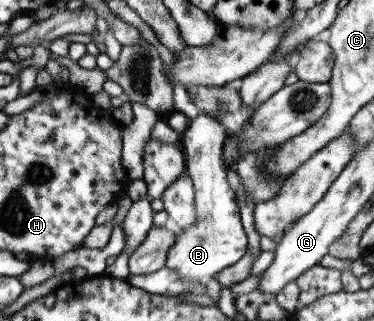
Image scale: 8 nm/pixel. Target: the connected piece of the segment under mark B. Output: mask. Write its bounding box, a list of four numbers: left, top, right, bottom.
[166,111,248,300]

